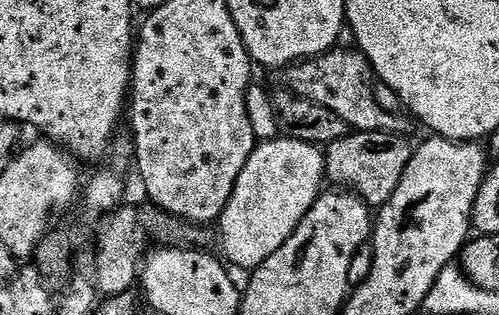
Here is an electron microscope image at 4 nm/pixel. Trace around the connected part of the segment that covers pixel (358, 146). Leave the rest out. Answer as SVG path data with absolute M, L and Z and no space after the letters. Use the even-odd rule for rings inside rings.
M352 131L345 138L326 145L326 179L332 185L343 190L350 190L367 203L368 208L378 210L389 198L393 198L393 190L401 182L405 174L405 166L409 166L413 144L405 137L393 132L357 132Z

